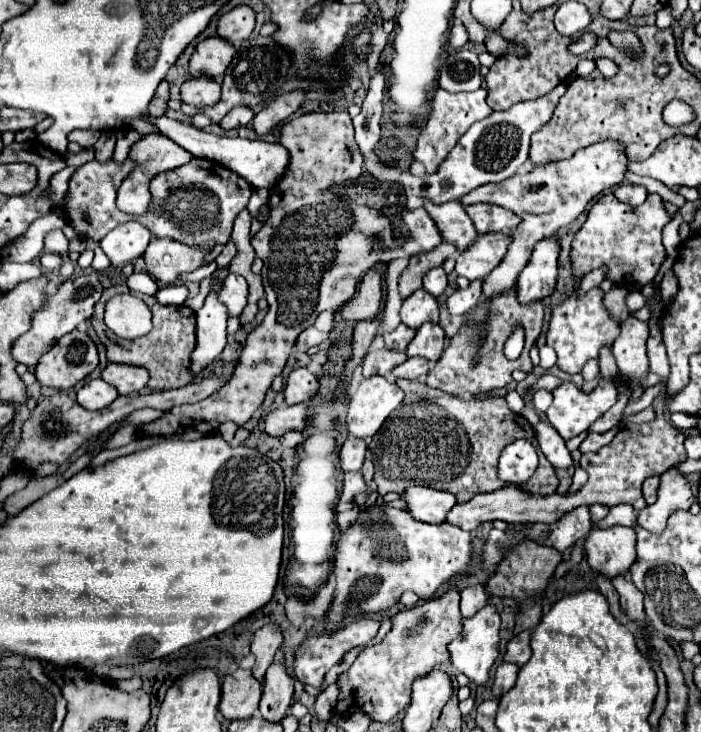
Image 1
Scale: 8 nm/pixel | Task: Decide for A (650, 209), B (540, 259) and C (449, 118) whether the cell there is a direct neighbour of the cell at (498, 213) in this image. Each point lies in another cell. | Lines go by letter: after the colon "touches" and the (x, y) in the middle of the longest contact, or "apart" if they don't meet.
A: apart
B: apart
C: apart

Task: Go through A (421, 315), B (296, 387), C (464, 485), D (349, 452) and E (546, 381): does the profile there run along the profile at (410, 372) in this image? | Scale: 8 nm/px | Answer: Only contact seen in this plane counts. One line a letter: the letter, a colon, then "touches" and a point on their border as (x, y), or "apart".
A: apart
B: apart
C: touches (410, 379)
D: apart
E: apart

